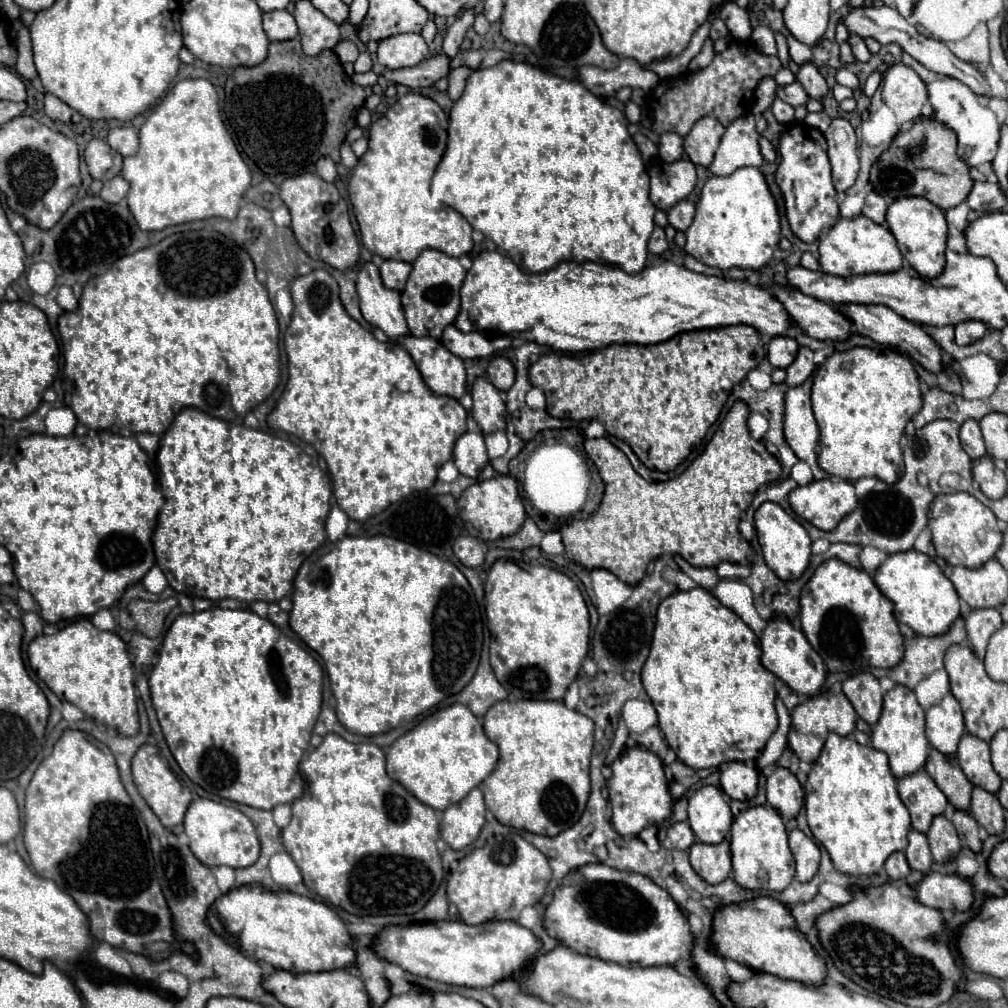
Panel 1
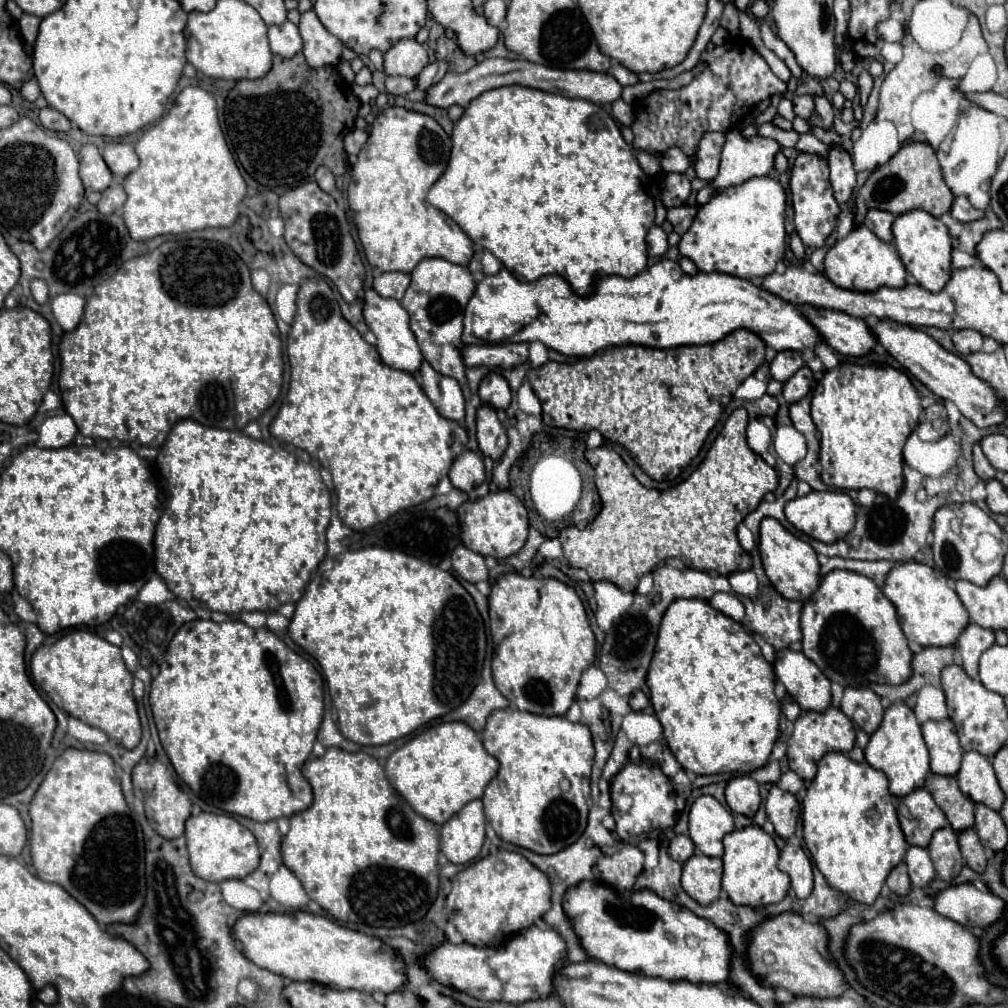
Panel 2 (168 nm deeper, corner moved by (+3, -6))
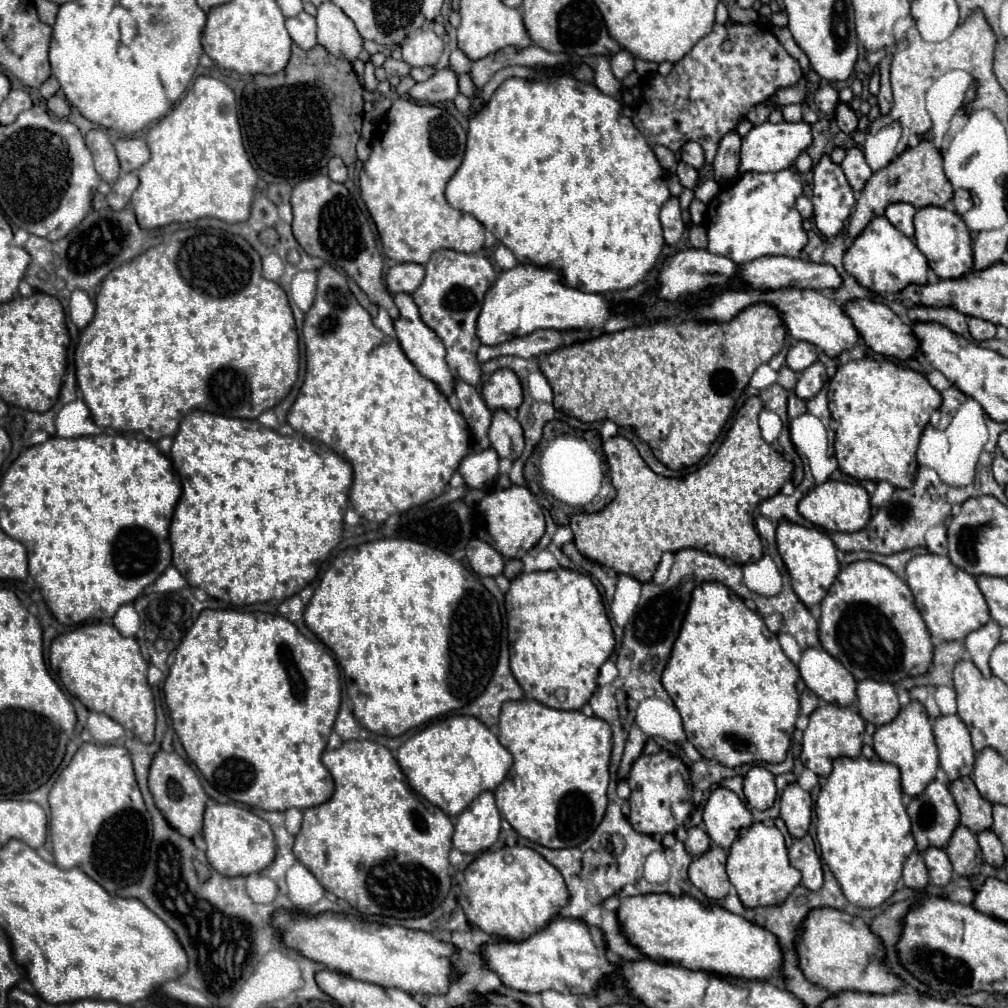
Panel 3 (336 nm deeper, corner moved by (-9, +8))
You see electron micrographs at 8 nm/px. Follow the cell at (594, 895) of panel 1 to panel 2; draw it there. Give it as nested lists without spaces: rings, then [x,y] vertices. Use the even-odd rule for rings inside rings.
[[[582,882],[566,892],[564,912],[572,920],[580,944],[584,946],[588,956],[608,966],[616,966],[618,970],[648,974],[654,978],[708,982],[708,984],[722,984],[730,976],[732,946],[728,942],[728,934],[718,926],[714,926],[710,920],[698,918],[694,912],[674,902],[666,902],[650,890],[634,892],[628,900],[624,900],[608,886],[602,886],[598,882]]]

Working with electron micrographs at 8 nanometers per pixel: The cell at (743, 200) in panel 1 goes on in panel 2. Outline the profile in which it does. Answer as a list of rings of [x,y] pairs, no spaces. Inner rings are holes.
[[[764,176],[752,178],[744,184],[730,186],[708,204],[698,206],[698,214],[682,236],[680,254],[690,258],[702,272],[724,272],[746,280],[758,280],[774,272],[776,264],[784,260],[786,252],[786,192],[784,188]]]

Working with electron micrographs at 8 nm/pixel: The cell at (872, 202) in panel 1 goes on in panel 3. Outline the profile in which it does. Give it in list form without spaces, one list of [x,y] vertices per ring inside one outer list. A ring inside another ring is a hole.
[[[894,202],[886,208],[886,218],[892,222],[894,228],[898,228],[902,234],[906,234],[908,238],[912,238],[914,234],[914,224],[912,224],[912,218],[916,214],[916,208],[912,204],[906,204],[906,202]]]

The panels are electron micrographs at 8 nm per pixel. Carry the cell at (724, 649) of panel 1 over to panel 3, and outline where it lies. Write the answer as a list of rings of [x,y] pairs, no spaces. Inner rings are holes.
[[[704,582],[692,590],[692,600],[682,620],[680,634],[662,672],[662,684],[682,716],[686,738],[702,758],[718,760],[730,768],[750,762],[782,762],[800,710],[796,692],[798,678],[798,668],[782,652],[778,636],[766,628],[764,618],[750,610],[740,596],[724,588],[720,582]]]

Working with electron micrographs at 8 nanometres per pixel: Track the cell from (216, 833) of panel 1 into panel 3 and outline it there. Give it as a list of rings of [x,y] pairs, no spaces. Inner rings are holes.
[[[210,804],[204,812],[206,858],[224,876],[246,876],[264,870],[276,854],[274,834],[266,820],[236,804]]]

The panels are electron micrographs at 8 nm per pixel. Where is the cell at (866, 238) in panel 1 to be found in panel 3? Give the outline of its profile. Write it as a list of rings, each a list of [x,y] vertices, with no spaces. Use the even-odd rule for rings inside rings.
[[[876,216],[862,230],[862,234],[854,238],[852,246],[844,252],[844,268],[850,276],[858,280],[860,286],[872,288],[874,292],[896,294],[908,284],[924,284],[928,262],[926,256],[916,248],[916,244],[900,230],[896,230],[888,222],[888,218]]]

